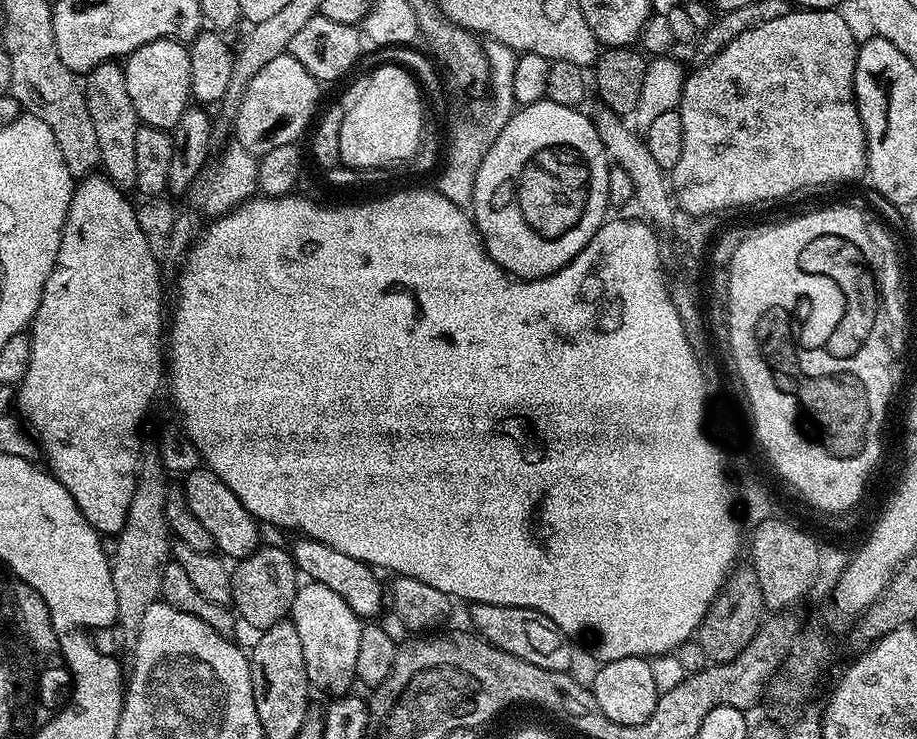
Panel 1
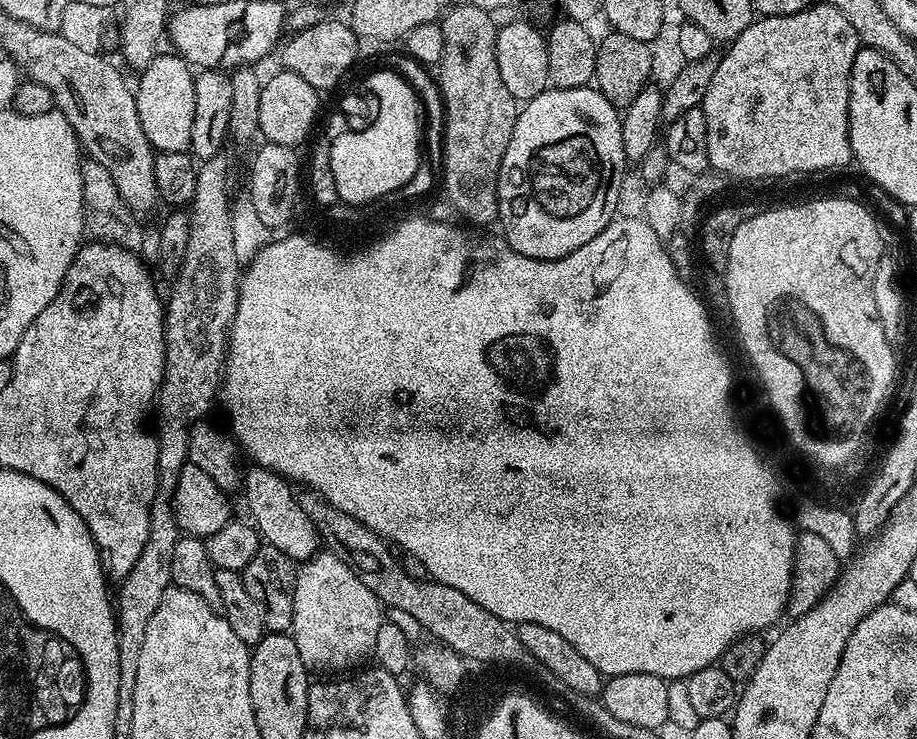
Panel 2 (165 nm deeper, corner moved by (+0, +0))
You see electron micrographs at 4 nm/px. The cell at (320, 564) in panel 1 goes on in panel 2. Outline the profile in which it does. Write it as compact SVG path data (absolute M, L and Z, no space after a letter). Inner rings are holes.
M252 466L249 469L242 476L242 493L248 503L248 512L252 515L251 523L260 533L261 541L282 550L282 554L294 562L303 562L316 555L322 544L321 536L316 532L309 515L299 506L293 485L269 468Z

